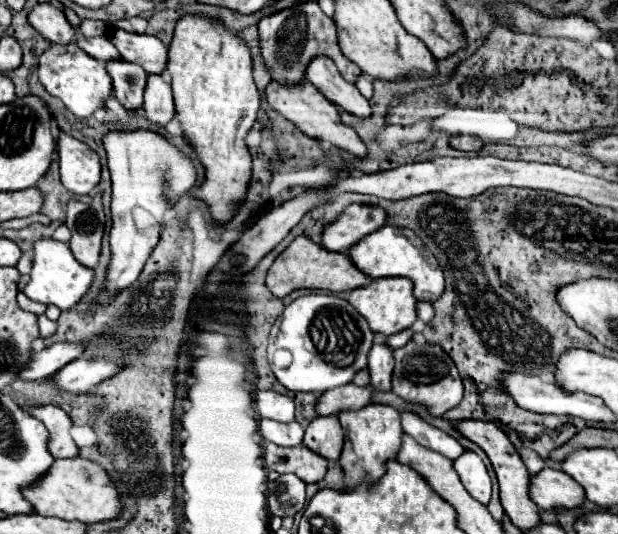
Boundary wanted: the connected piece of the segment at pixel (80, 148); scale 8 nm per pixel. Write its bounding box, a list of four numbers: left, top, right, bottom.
[56,132,100,194]

